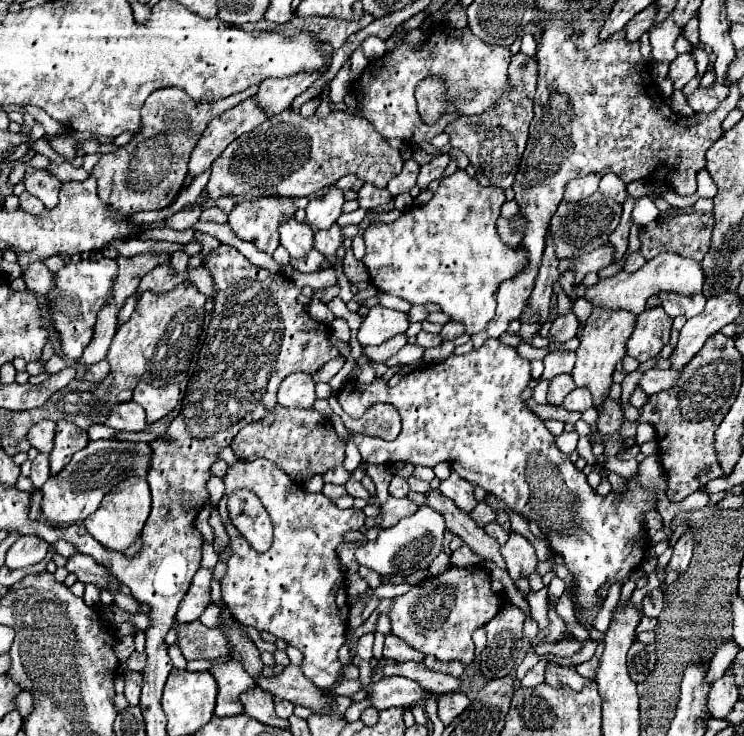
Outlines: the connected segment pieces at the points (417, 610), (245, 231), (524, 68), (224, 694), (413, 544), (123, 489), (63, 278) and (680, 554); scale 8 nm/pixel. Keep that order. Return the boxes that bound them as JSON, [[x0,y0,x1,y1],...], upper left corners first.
[[388,565,506,665],[228,197,296,253],[446,53,538,189],[208,659,254,717],[356,505,444,577],[84,479,152,551],[48,257,118,361],[664,533,694,573]]

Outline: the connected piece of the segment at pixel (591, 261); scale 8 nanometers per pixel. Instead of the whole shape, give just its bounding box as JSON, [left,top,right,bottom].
[560,243,616,283]

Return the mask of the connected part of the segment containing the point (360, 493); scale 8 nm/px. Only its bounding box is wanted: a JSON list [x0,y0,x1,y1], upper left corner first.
[346,479,370,501]

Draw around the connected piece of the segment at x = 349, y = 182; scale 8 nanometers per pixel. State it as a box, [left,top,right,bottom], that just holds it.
[336,175,362,201]

